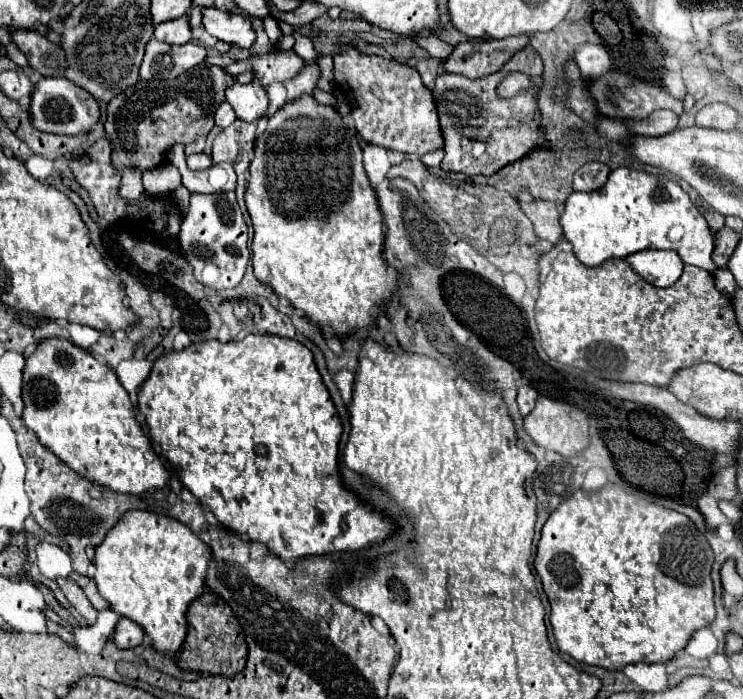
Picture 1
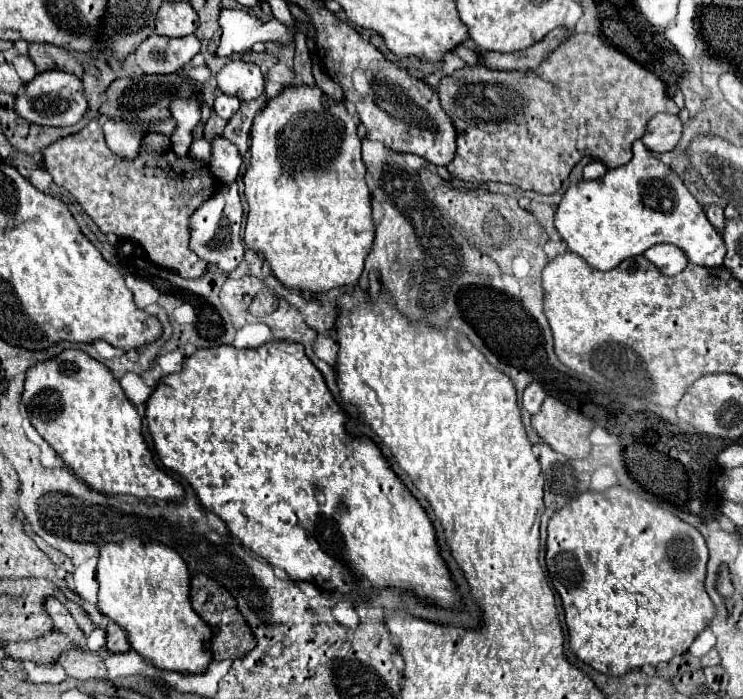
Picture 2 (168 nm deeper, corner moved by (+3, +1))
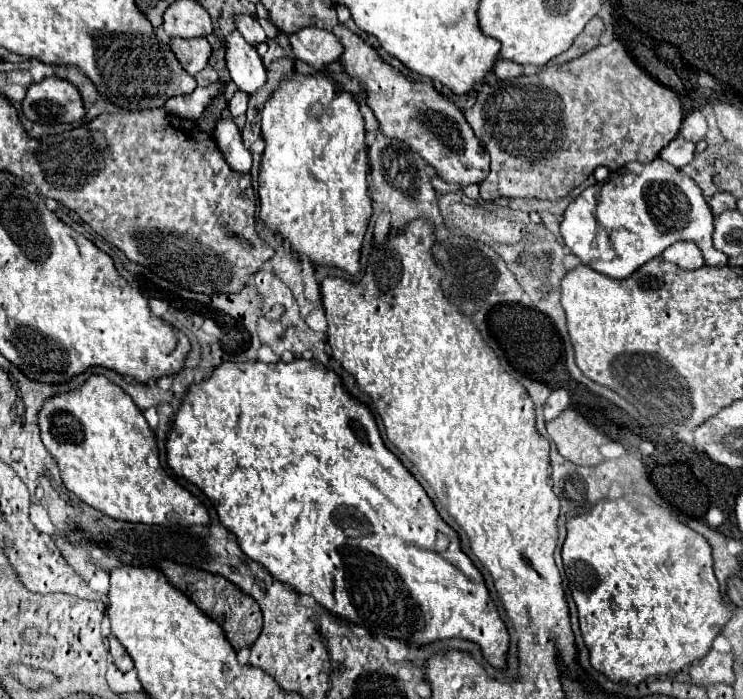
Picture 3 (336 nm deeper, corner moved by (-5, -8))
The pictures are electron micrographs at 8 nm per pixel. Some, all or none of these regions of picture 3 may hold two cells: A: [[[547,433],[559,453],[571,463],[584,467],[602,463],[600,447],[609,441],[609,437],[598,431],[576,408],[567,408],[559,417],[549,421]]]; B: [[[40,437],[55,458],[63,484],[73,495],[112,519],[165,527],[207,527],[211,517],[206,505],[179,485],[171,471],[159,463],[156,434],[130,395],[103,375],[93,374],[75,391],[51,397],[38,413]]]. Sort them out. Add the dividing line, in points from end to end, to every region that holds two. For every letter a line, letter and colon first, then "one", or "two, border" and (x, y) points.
A: one
B: one

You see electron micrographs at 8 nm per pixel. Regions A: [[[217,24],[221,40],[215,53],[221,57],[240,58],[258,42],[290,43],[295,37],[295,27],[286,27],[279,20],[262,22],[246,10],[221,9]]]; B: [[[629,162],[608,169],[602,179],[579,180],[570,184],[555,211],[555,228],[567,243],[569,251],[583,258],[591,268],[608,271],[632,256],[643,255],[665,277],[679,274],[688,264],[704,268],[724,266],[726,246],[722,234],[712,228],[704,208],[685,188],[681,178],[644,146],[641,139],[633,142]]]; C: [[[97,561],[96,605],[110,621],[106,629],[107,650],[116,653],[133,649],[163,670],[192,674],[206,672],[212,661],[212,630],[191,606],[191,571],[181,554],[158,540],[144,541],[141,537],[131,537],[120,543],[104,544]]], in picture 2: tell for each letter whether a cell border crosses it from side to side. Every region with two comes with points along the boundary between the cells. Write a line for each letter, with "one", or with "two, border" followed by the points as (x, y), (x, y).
A: one
B: two, border (643, 254), (651, 245), (661, 242), (672, 243), (684, 254), (689, 263)
C: two, border (110, 621), (115, 621), (125, 630), (125, 636), (131, 649)

